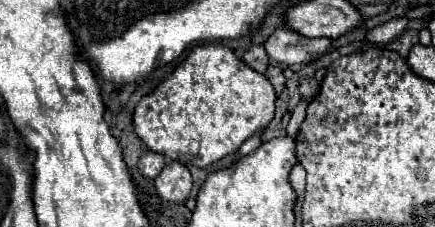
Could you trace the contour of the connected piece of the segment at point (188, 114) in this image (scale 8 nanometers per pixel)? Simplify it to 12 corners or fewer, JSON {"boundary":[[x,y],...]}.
{"boundary":[[198,45],[134,111],[144,145],[210,167],[274,117],[276,91]]}

